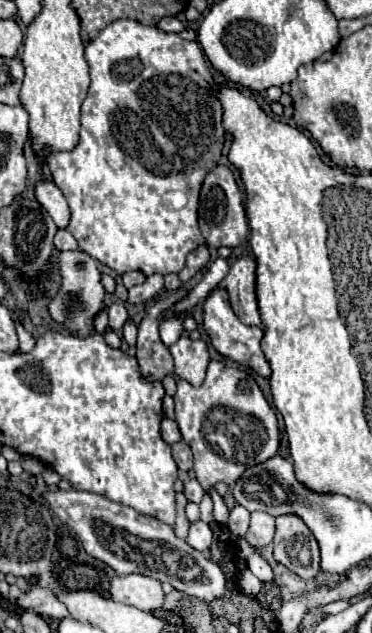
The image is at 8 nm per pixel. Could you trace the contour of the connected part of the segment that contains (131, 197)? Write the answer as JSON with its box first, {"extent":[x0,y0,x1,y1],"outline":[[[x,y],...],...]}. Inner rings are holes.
{"extent":[46,18,224,276],"outline":[[[120,18],[112,24],[108,24],[98,38],[94,38],[86,46],[86,62],[90,66],[90,88],[88,96],[82,102],[82,130],[80,130],[80,140],[76,148],[68,152],[56,152],[50,146],[46,146],[46,166],[52,172],[52,178],[64,198],[68,200],[70,206],[70,224],[68,232],[76,238],[80,250],[90,254],[92,258],[100,260],[108,268],[116,270],[118,274],[126,274],[132,270],[140,270],[146,276],[150,274],[170,274],[170,272],[180,272],[186,266],[186,256],[196,250],[198,246],[206,244],[200,228],[198,228],[198,196],[200,196],[200,186],[202,178],[210,168],[214,168],[220,160],[222,146],[224,146],[224,126],[222,126],[222,104],[216,96],[214,88],[214,78],[212,72],[206,66],[204,52],[198,42],[188,42],[180,38],[180,34],[168,34],[160,30],[158,26],[144,26],[136,20],[130,18]]]}

